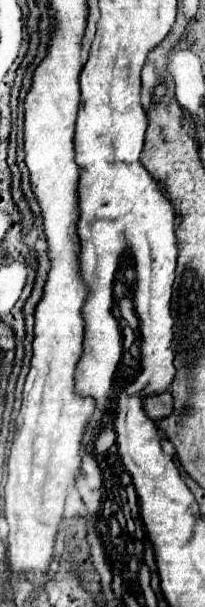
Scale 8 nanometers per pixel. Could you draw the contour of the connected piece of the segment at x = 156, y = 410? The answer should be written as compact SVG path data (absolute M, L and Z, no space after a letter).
M169 391L149 397L145 401L145 411L149 417L153 417L155 421L159 421L161 417L169 417L169 413L173 413L173 397Z

